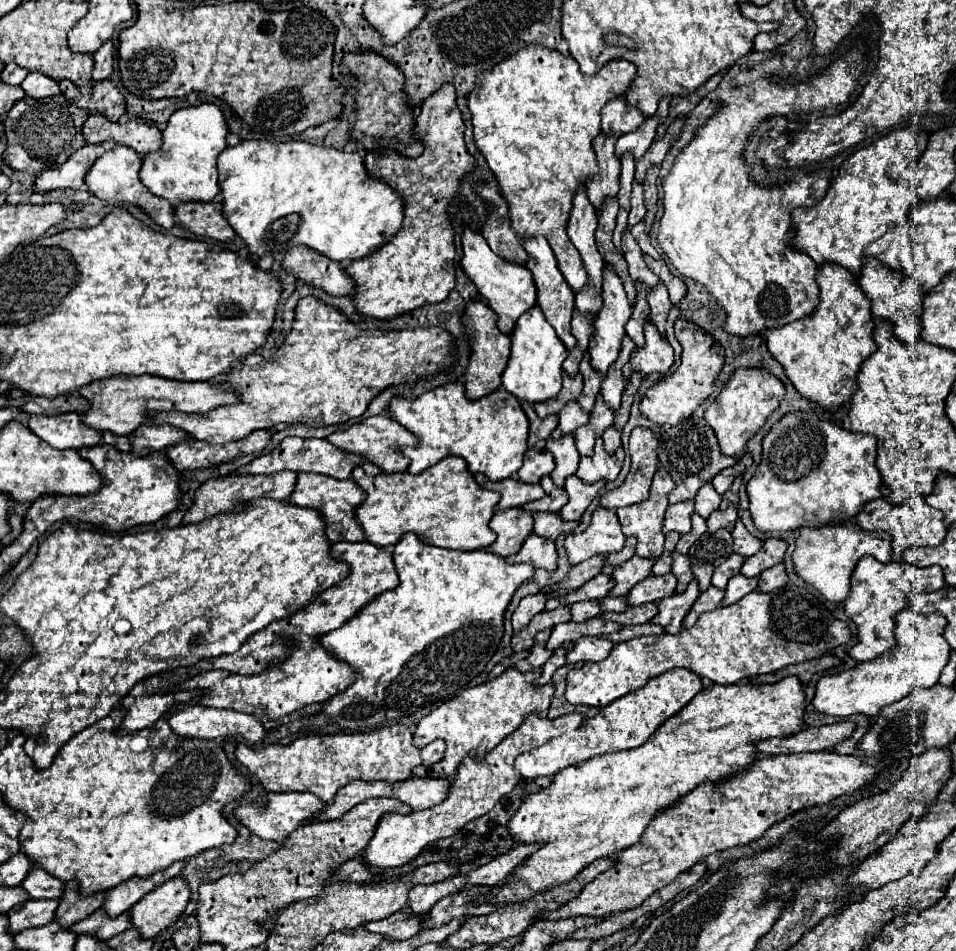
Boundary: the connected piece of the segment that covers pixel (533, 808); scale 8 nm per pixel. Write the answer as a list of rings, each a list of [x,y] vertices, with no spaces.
[[[787,676],[775,684],[715,684],[713,688],[701,690],[683,710],[679,710],[679,714],[663,722],[663,726],[659,726],[659,730],[655,730],[655,734],[643,746],[591,758],[589,762],[581,762],[581,766],[569,766],[567,770],[561,770],[549,788],[529,794],[523,800],[521,808],[511,816],[507,826],[513,846],[541,844],[541,848],[525,858],[503,882],[503,886],[493,886],[489,892],[477,894],[473,904],[479,902],[505,906],[513,902],[527,902],[551,886],[571,882],[571,878],[593,860],[637,844],[643,830],[659,810],[671,806],[701,782],[719,782],[751,764],[755,760],[755,740],[787,736],[801,730],[803,710],[805,694],[801,690],[801,682],[795,676]]]

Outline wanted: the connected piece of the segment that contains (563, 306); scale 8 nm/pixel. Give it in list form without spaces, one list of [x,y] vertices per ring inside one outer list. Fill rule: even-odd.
[[[543,236],[523,240],[523,244],[525,244],[527,254],[529,254],[527,268],[531,270],[533,280],[535,280],[535,286],[537,286],[537,304],[543,310],[547,322],[555,328],[559,340],[567,346],[567,350],[571,350],[577,344],[575,336],[571,334],[571,318],[573,318],[573,310],[575,310],[575,292],[567,286],[563,274],[559,272],[559,266],[557,266],[557,260],[553,256],[553,250],[551,250],[549,242]]]

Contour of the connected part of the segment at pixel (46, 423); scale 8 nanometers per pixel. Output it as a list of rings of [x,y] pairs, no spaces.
[[[67,412],[55,418],[51,416],[31,416],[27,424],[41,440],[57,450],[65,448],[83,448],[83,446],[97,446],[101,442],[101,432],[85,426],[81,422],[81,414]]]

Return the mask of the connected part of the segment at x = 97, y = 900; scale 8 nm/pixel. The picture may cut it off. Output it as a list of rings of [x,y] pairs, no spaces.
[[[75,880],[65,882],[65,890],[59,900],[59,908],[55,912],[55,922],[59,922],[63,928],[69,928],[71,924],[85,920],[89,914],[93,914],[103,904],[103,896],[105,894],[81,896],[79,882]]]

